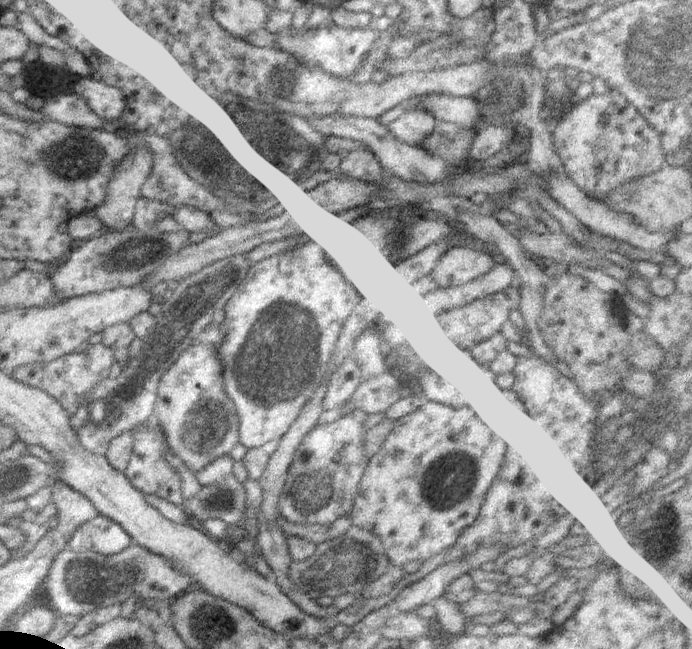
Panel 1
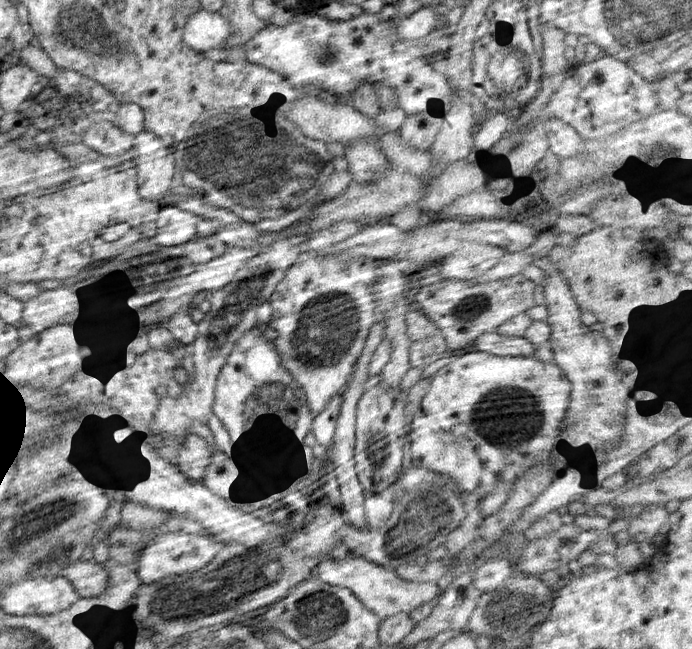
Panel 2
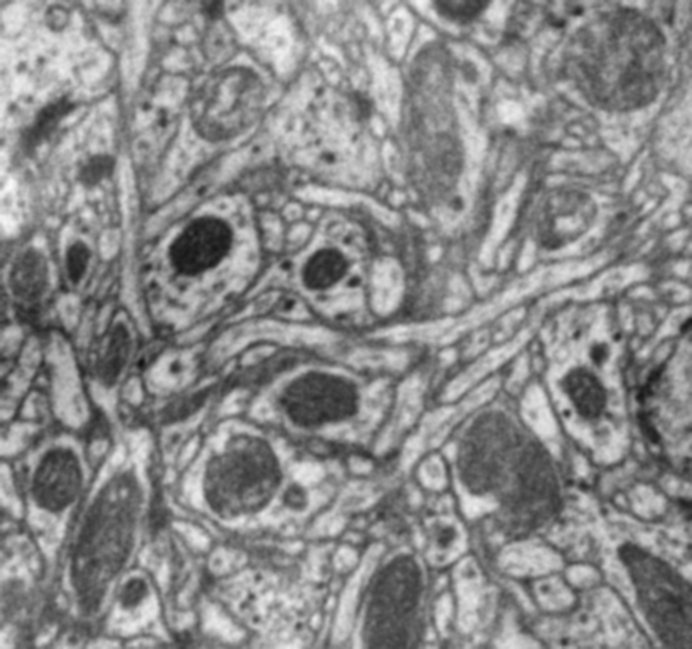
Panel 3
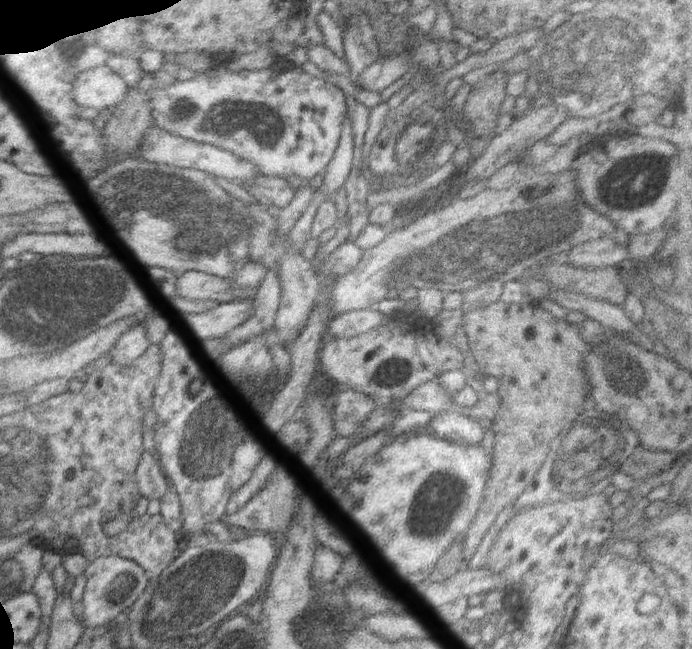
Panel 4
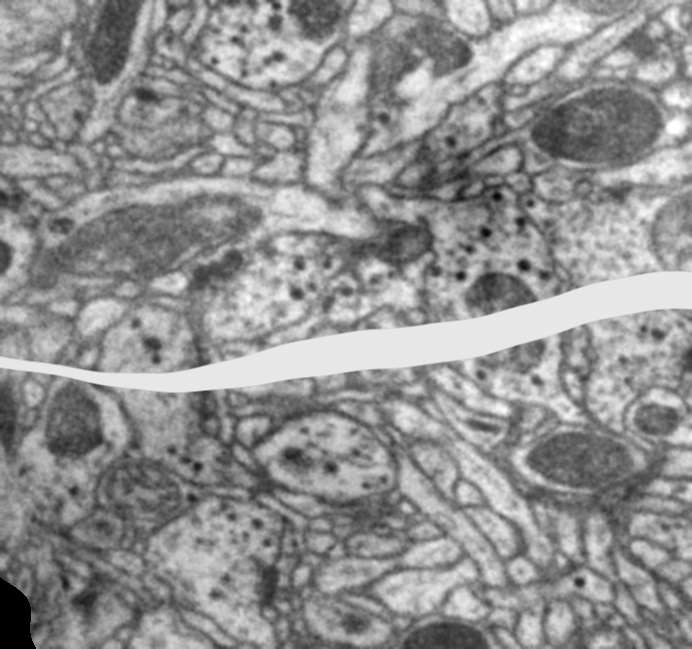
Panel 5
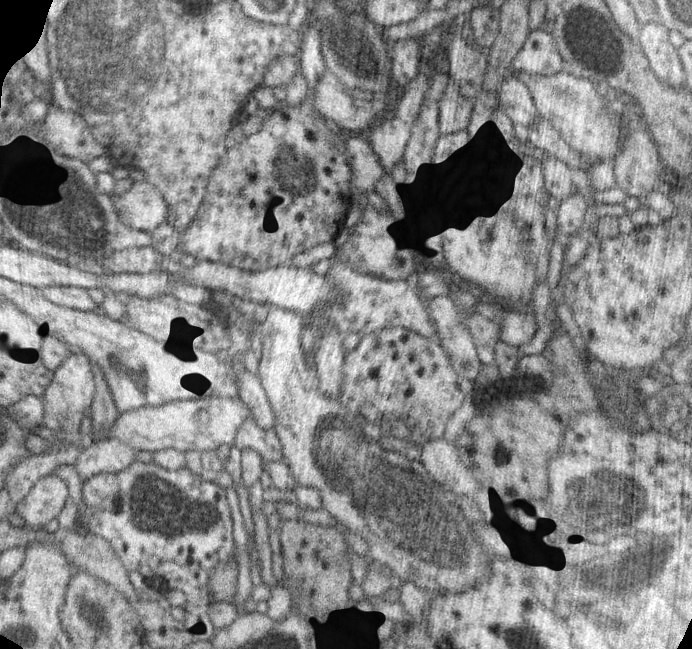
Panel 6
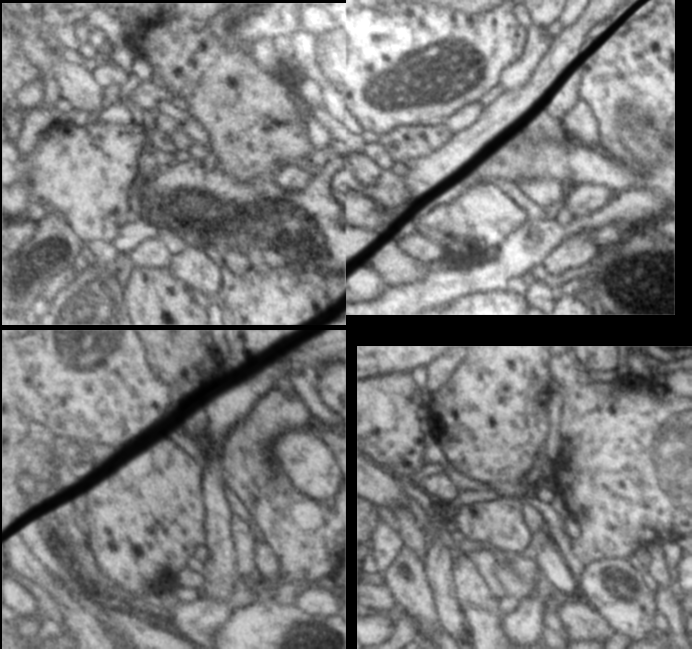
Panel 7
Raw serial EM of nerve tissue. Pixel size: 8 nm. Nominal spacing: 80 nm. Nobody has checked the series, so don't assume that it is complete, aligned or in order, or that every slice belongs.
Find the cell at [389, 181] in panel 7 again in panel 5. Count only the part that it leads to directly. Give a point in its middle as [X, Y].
[287, 166]

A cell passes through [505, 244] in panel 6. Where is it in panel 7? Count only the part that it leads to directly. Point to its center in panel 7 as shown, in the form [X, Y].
[312, 465]

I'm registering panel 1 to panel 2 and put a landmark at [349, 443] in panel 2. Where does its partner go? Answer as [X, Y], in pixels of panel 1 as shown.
[282, 479]

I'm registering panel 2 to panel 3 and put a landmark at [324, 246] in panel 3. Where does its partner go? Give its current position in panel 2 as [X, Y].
[496, 307]

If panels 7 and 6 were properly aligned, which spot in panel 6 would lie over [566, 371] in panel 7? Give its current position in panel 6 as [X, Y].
[184, 198]

